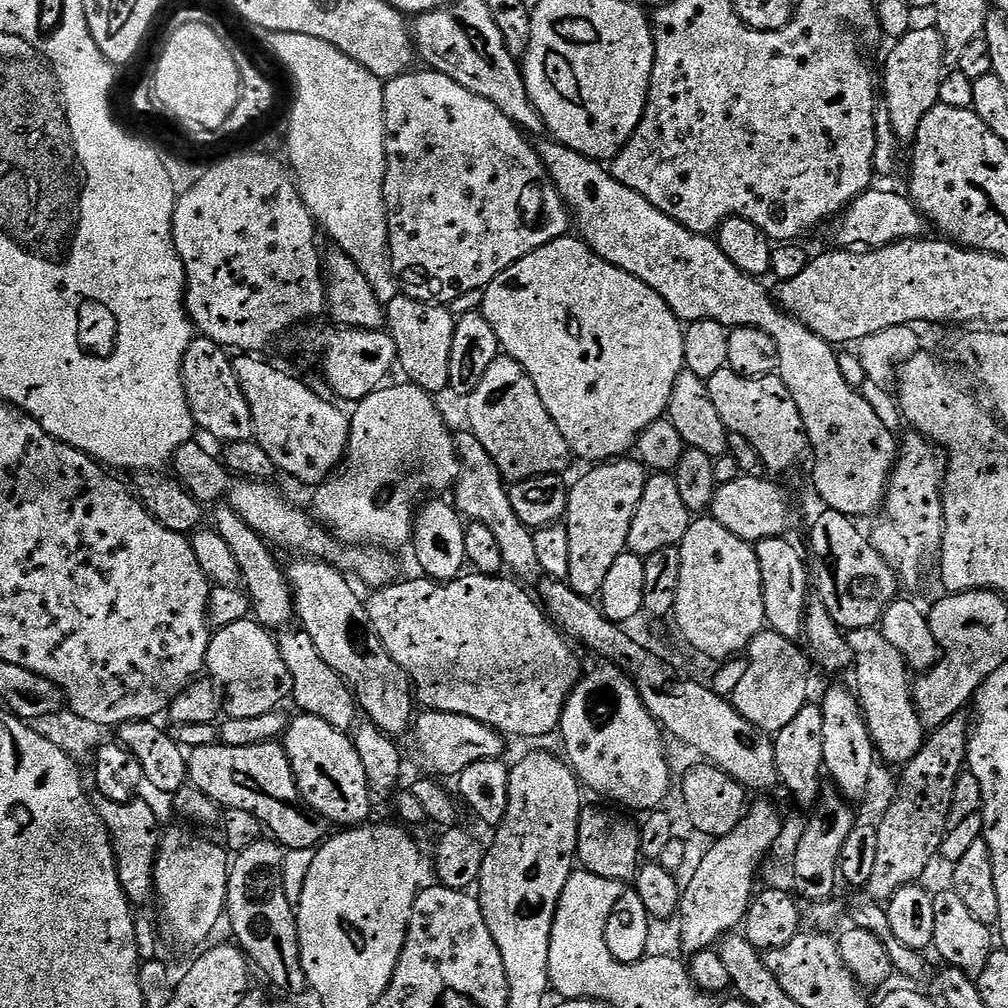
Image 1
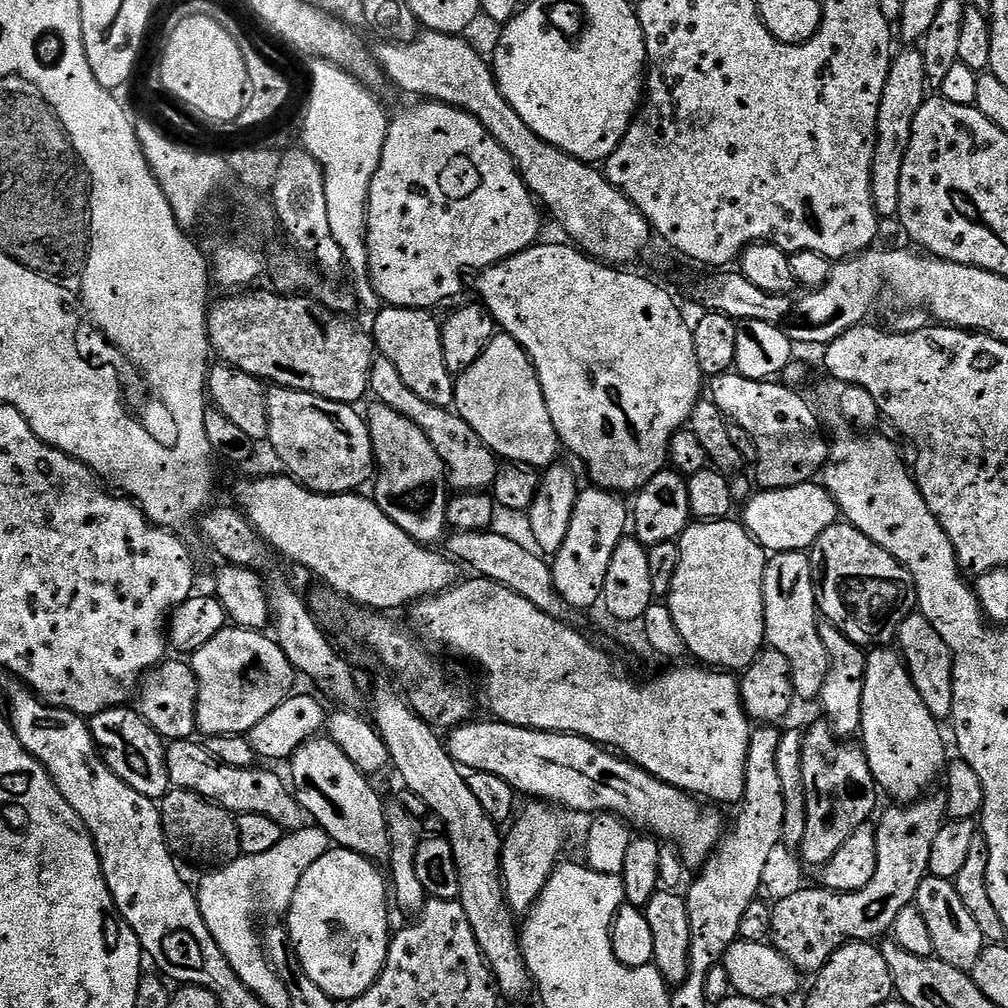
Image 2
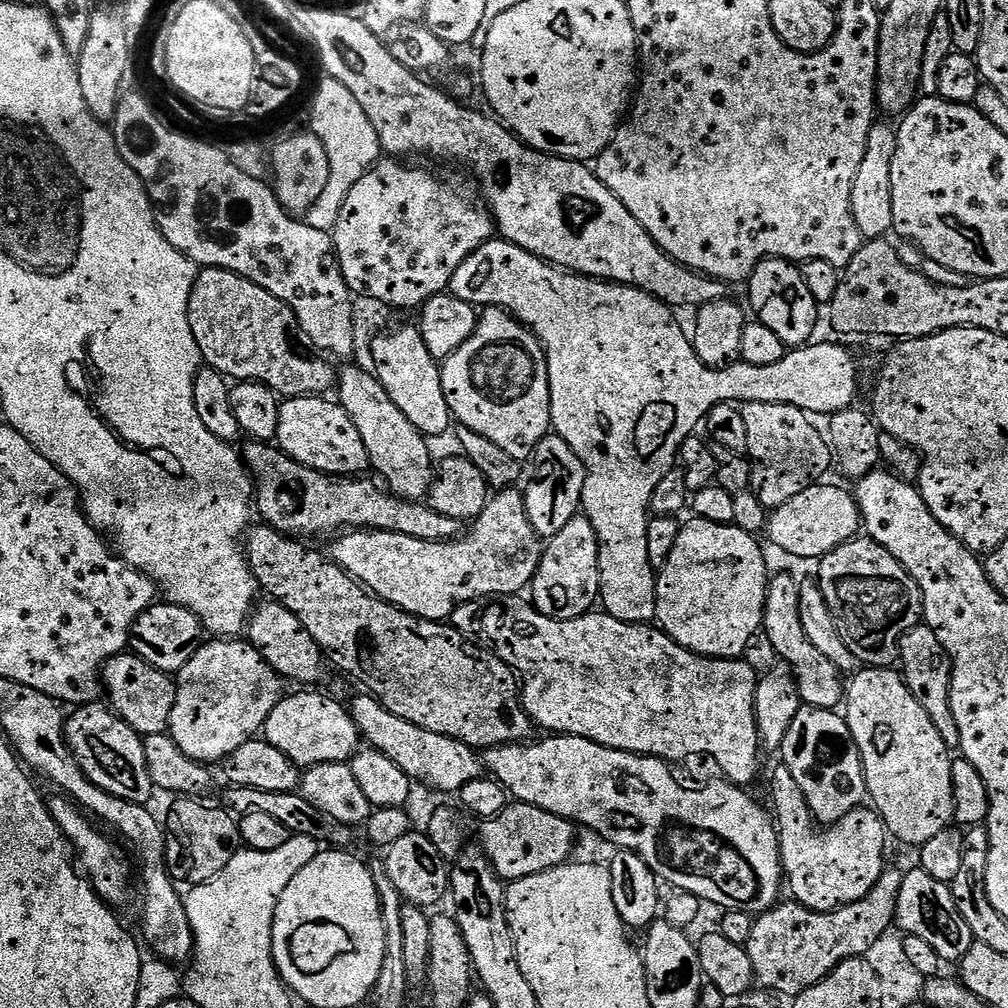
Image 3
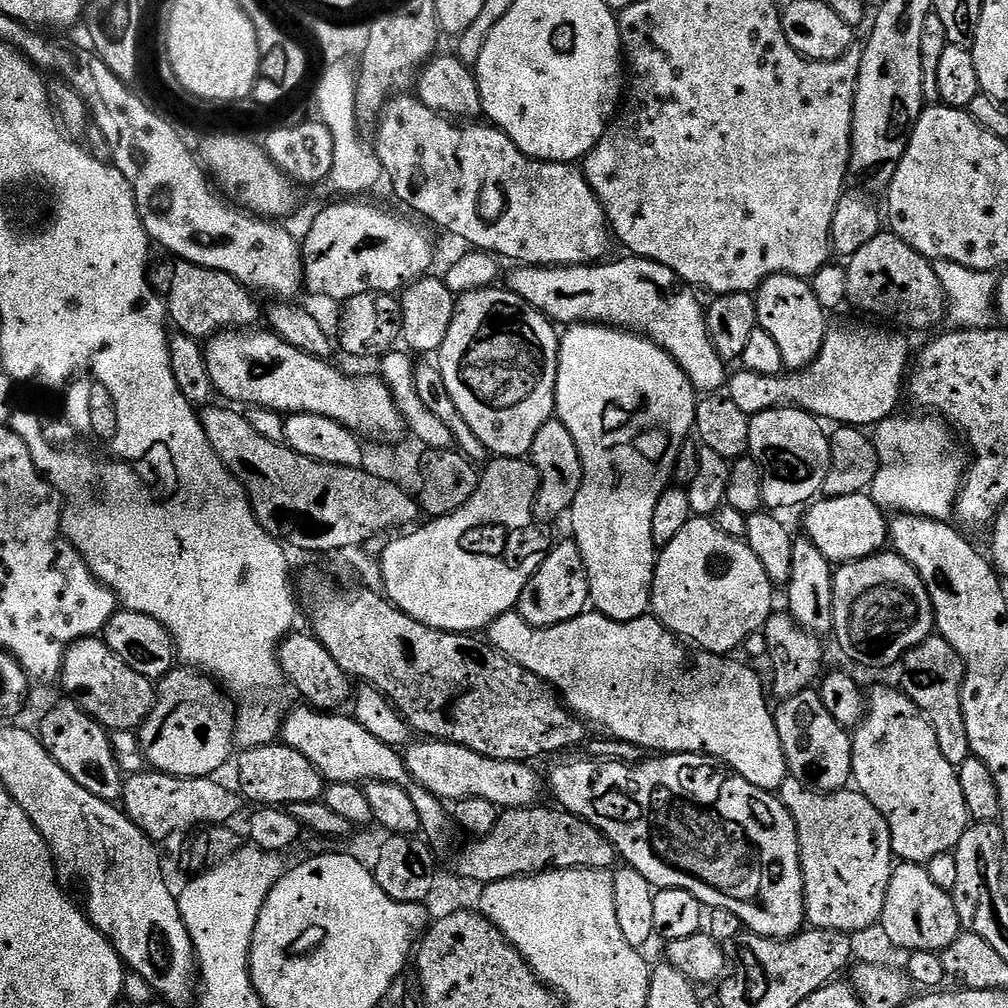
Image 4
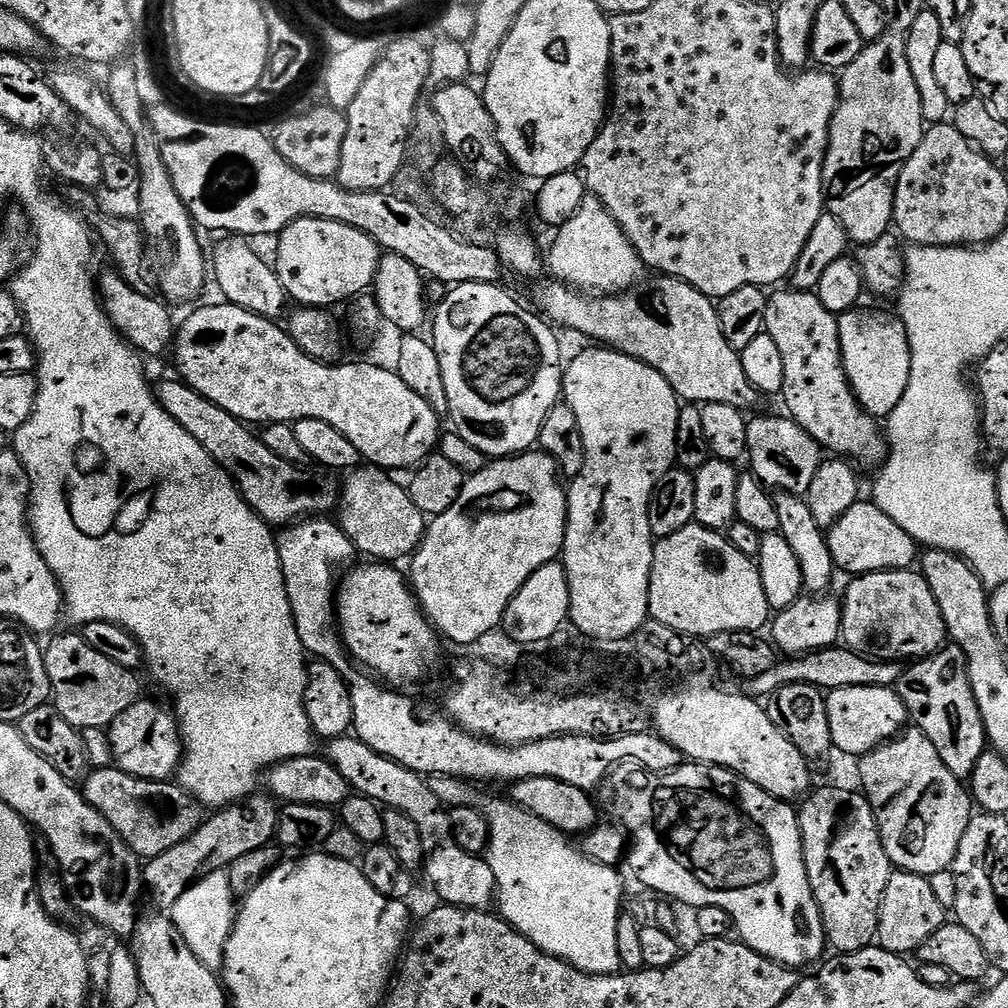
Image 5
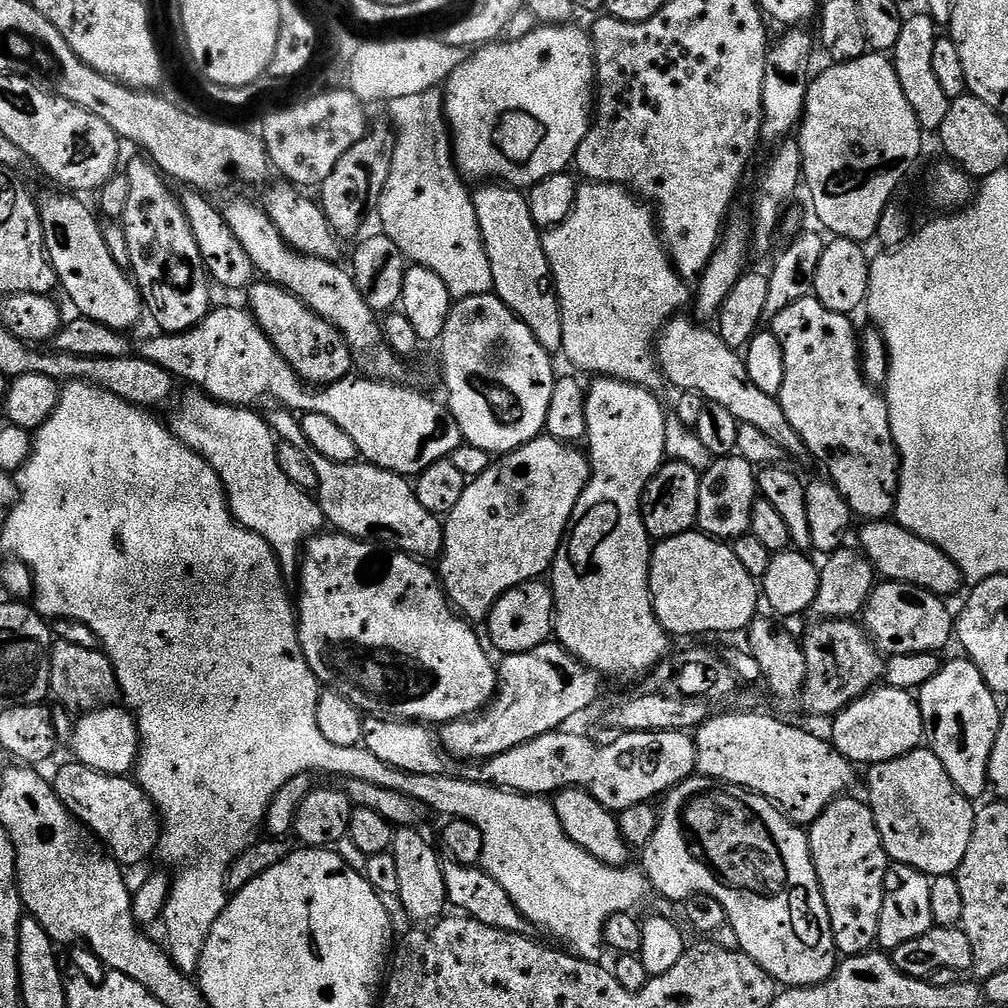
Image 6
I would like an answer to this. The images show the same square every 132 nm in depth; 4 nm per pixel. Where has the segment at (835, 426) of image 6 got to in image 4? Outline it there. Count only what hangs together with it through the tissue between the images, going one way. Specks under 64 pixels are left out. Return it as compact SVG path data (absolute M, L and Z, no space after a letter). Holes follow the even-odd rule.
M780 272L766 278L754 293L756 323L778 346L785 369L799 370L808 367L822 350L824 335L830 327L824 321L826 309L818 302L811 283L807 279Z

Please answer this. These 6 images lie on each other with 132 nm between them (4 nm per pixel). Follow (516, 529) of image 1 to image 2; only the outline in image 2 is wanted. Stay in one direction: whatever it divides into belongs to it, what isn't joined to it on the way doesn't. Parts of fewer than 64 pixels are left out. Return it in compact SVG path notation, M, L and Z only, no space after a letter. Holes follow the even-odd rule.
M379 355L371 370L369 391L384 405L401 419L414 422L430 440L434 450L438 450L438 456L442 458L445 467L445 475L449 487L453 491L483 491L489 489L497 470L500 467L495 453L489 450L482 438L473 428L455 411L430 406L428 402L414 394L405 382L402 381L394 364L385 356Z

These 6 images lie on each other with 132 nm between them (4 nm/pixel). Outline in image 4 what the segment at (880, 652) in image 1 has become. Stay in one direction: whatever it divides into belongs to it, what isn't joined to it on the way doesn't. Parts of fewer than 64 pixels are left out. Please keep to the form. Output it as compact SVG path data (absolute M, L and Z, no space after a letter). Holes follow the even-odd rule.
M896 686L869 691L864 719L856 725L851 737L852 780L858 791L870 798L874 810L882 814L890 830L893 853L905 864L927 865L930 858L953 851L970 823L966 798L962 798L957 765L946 762L942 750L938 750L938 738L934 738L934 730L918 706Z

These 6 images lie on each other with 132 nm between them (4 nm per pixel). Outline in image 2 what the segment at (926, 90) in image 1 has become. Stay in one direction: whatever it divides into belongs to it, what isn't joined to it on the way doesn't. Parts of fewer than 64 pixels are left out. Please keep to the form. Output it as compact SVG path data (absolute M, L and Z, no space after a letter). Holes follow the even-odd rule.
M918 50L897 51L892 63L888 65L886 86L882 90L882 102L878 106L876 145L872 155L872 205L881 218L895 217L900 210L904 150L910 146L914 118L926 99L924 88L926 89L926 81L922 54Z

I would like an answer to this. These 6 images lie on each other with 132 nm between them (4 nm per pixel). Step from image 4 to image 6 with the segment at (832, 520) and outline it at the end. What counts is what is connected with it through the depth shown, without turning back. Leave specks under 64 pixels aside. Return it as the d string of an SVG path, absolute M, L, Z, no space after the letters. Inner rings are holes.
M888 520L868 522L860 532L859 551L868 557L873 568L885 581L918 586L922 590L934 593L941 598L949 598L962 585L958 566L938 546L918 538L900 524Z

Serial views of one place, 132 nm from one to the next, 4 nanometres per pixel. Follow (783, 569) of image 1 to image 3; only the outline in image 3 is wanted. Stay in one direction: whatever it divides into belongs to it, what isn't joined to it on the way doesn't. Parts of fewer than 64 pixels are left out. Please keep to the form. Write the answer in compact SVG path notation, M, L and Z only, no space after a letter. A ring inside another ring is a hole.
M773 575L768 581L766 606L764 607L763 635L768 635L772 648L781 656L783 663L792 669L796 685L800 691L800 699L810 708L839 709L846 700L846 684L840 673L806 638L806 630L802 630L802 614L800 613L800 585L797 577Z

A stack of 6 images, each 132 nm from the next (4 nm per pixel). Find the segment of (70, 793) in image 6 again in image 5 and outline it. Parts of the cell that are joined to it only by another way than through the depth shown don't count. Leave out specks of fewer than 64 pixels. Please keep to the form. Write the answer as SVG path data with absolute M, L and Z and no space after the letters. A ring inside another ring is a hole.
M115 766L89 771L82 781L82 791L141 858L166 854L170 846L190 838L206 819L205 809L179 783L134 778Z

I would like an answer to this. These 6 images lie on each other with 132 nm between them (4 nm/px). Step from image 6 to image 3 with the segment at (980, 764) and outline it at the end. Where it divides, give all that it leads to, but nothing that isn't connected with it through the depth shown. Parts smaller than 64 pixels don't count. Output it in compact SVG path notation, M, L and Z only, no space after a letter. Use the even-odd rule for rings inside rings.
M926 626L911 628L900 639L899 663L904 664L902 675L910 694L918 698L918 706L930 714L930 722L942 734L942 742L950 750L960 747L960 735L958 734L958 722L954 722L954 710L950 710L950 686L952 685L952 659L946 654L942 642L938 642L938 634Z

